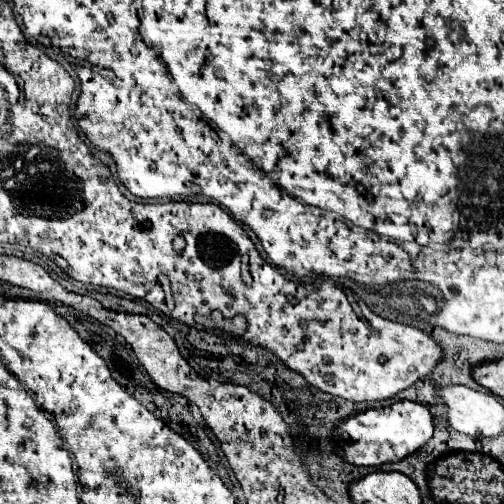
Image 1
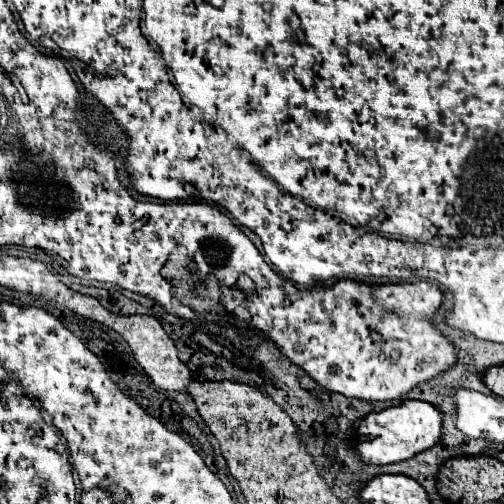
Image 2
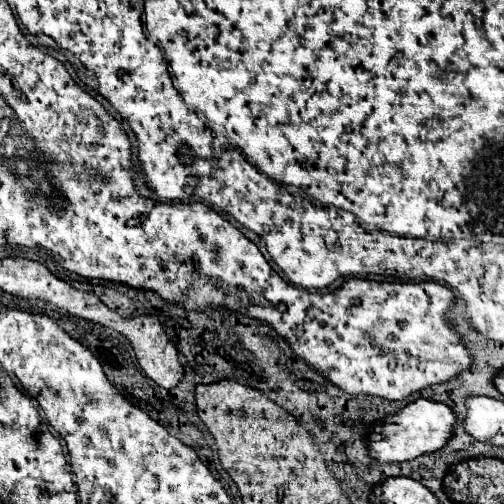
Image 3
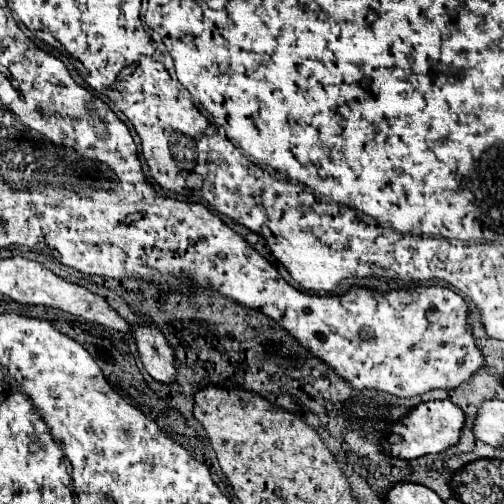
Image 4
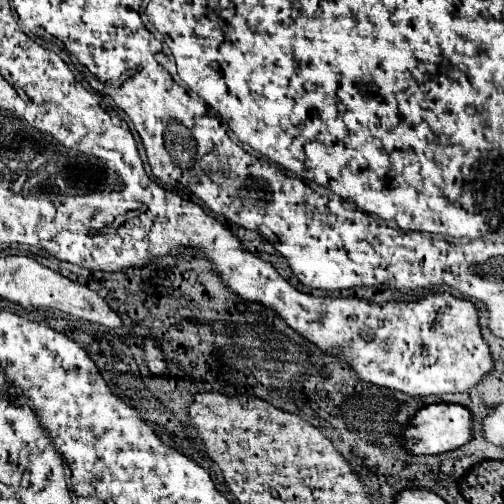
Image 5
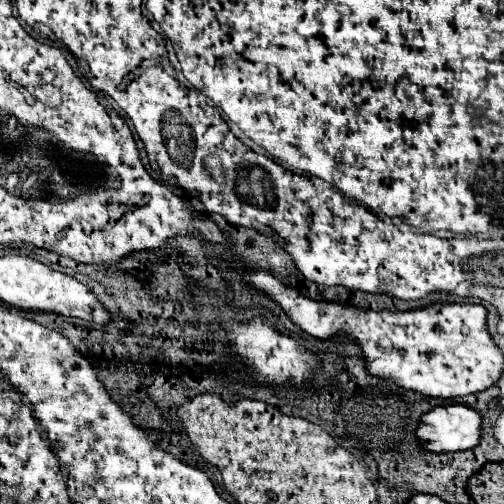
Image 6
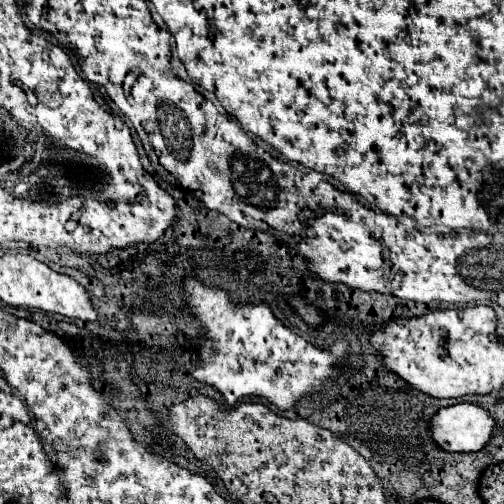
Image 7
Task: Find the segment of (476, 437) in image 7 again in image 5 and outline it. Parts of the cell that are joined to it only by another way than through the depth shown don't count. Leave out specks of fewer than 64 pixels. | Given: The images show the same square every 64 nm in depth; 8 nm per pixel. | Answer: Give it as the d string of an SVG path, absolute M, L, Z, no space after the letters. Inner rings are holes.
M446 402L430 404L430 406L420 408L412 416L410 424L402 432L402 436L404 436L402 446L410 454L418 454L418 456L422 456L422 454L442 454L442 452L448 452L448 450L456 450L472 438L470 424L472 424L472 416L460 404L446 404Z

